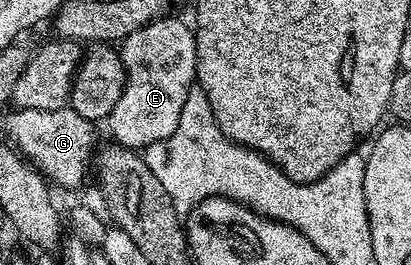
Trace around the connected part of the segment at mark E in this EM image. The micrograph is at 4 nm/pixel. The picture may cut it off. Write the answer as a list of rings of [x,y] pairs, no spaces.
[[[163,18],[154,20],[148,26],[128,34],[128,38],[121,41],[120,55],[122,65],[126,70],[126,85],[122,91],[120,102],[112,106],[112,114],[108,118],[113,143],[124,148],[144,150],[152,146],[152,142],[160,142],[176,130],[176,122],[180,122],[180,110],[184,110],[184,98],[188,98],[188,90],[195,87],[198,74],[198,55],[194,41],[194,28],[186,25],[182,20]]]

